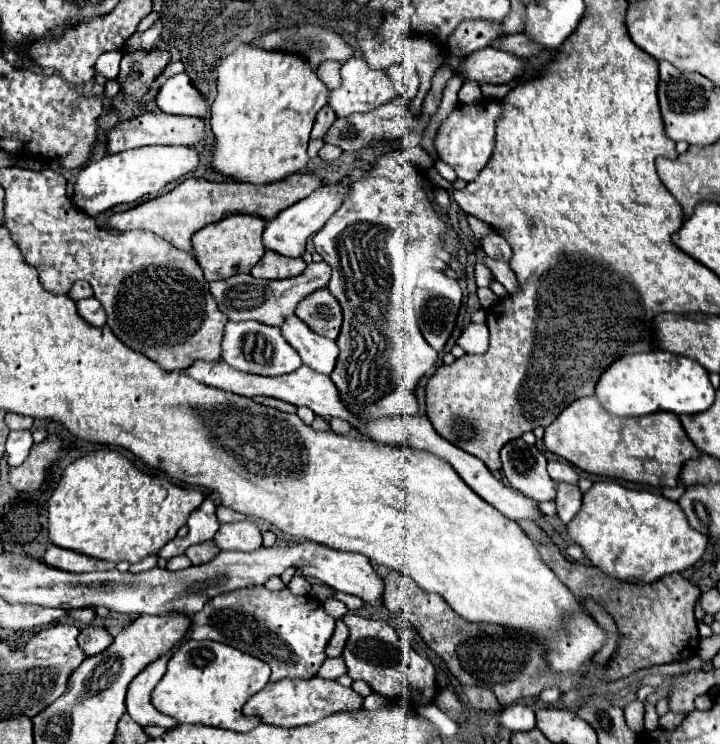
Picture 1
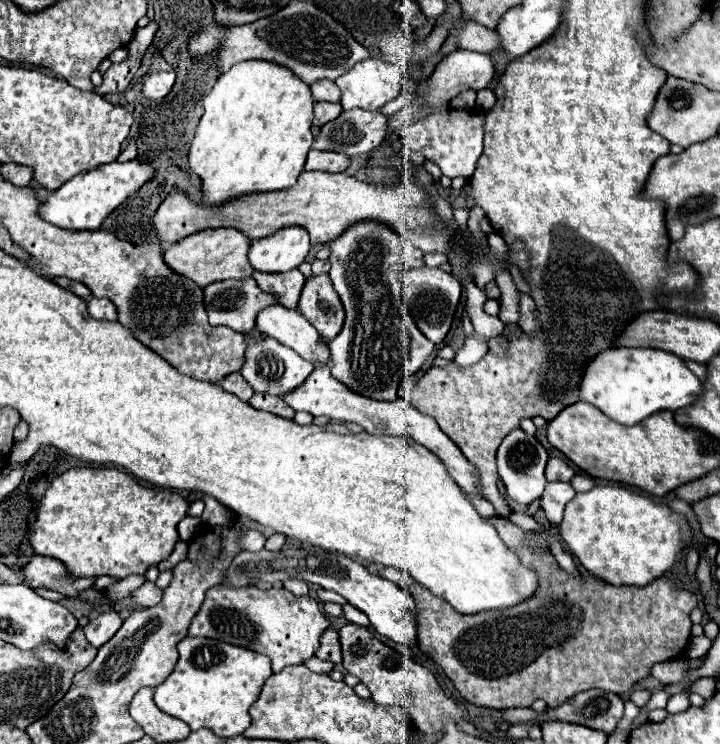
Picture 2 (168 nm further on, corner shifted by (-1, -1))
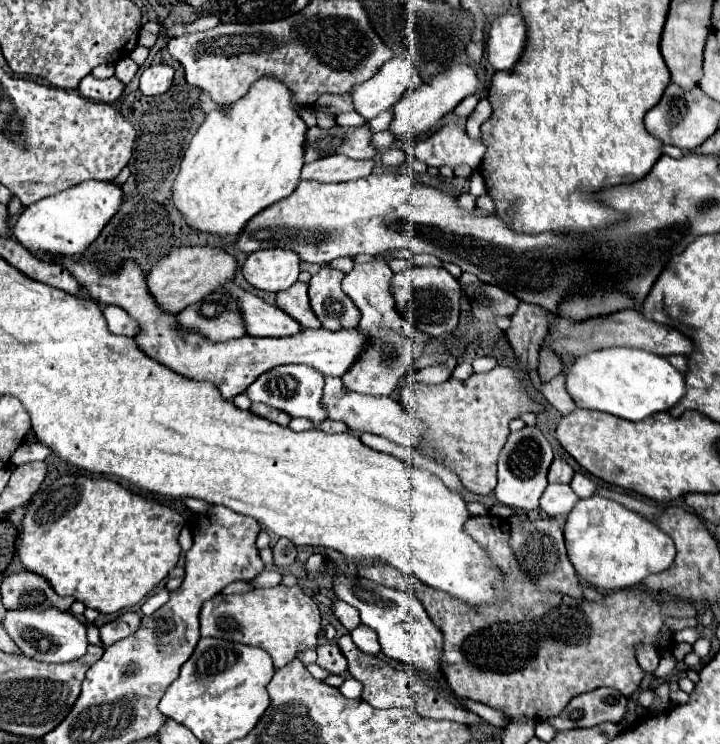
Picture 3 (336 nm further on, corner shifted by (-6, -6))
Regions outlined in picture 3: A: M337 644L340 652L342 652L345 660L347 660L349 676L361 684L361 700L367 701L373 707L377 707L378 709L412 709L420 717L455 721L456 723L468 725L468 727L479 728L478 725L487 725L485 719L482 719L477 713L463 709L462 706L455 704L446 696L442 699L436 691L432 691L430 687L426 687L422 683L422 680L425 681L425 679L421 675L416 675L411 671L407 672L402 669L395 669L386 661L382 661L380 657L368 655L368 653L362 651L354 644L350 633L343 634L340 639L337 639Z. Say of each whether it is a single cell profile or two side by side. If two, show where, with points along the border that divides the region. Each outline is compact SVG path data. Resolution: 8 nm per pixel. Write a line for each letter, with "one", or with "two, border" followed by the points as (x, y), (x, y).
A: one

